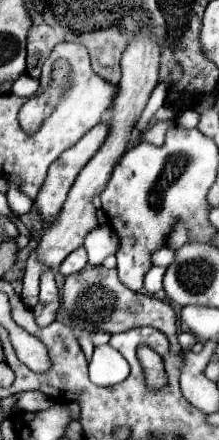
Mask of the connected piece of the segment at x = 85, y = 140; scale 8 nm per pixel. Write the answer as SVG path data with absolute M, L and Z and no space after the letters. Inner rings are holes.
M100 123L96 127L92 127L74 147L70 147L66 153L62 153L62 157L58 161L54 161L50 165L46 183L42 185L42 191L38 193L34 207L38 209L38 213L42 215L44 221L52 223L54 217L58 215L58 211L62 209L66 195L76 179L76 175L80 173L80 169L90 161L90 157L98 151L98 145L104 143L108 135L108 125Z

